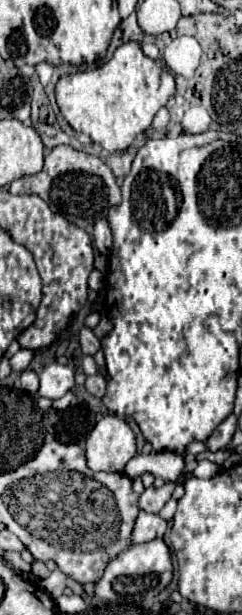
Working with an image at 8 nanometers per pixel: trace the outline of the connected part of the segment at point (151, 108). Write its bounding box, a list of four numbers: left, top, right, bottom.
[55,42,175,152]

